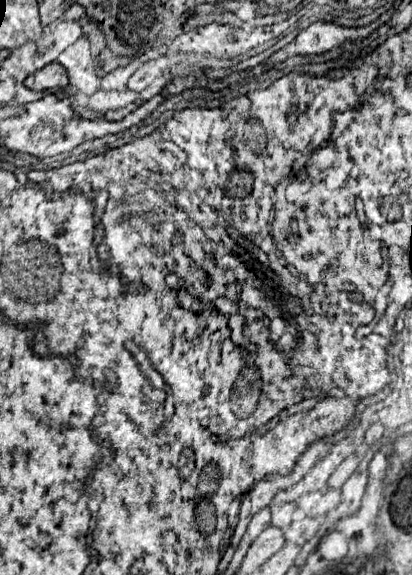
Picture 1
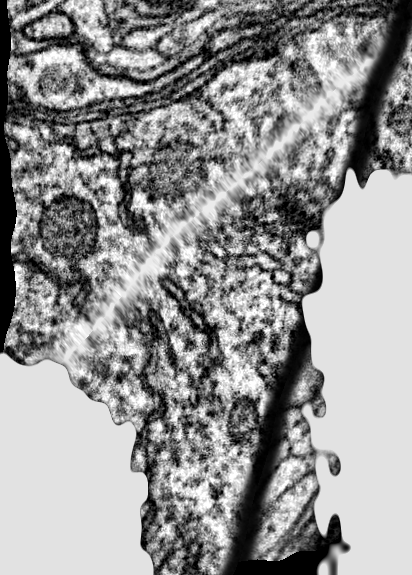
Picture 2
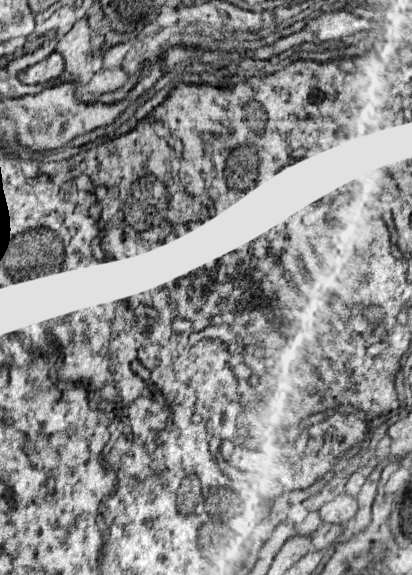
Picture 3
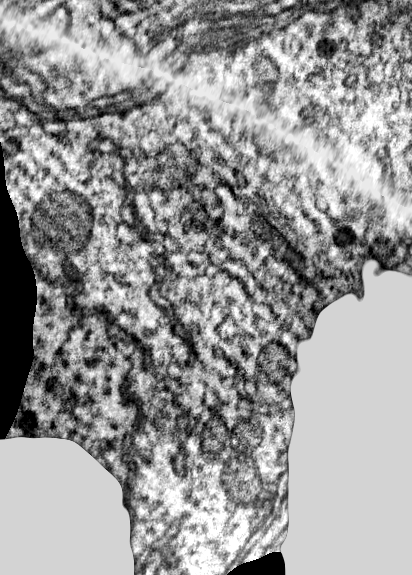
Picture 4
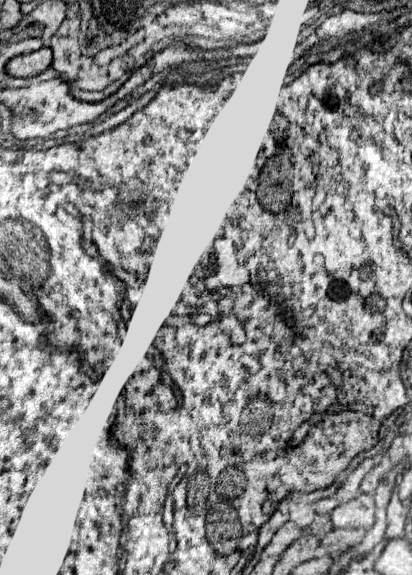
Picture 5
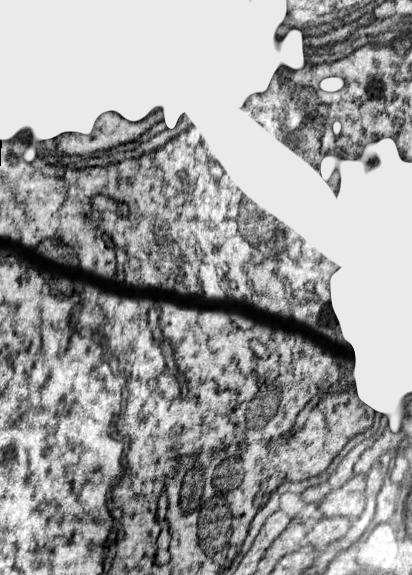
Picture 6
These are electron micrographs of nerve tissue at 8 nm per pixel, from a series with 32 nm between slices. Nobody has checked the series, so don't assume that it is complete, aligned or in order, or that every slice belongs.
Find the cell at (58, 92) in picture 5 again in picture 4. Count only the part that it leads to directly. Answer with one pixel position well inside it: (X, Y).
(75, 75)

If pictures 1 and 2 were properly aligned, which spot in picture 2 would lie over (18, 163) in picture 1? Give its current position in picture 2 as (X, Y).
(36, 117)

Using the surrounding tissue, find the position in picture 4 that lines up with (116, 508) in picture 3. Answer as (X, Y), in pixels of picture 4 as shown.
(140, 443)

